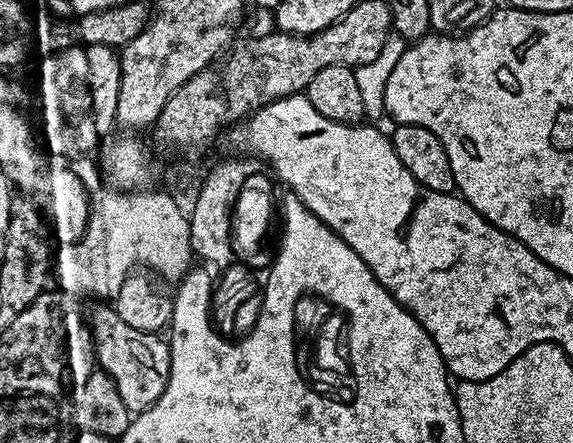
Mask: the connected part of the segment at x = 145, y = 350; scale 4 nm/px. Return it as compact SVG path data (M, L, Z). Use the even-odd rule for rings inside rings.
M112 307L90 317L90 328L99 368L114 379L128 412L135 415L149 409L162 391L166 391L172 355L169 342L165 338L163 341L160 333L143 333L138 327L130 327L130 323Z

